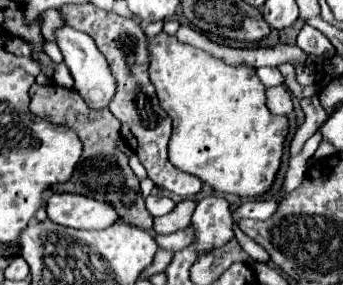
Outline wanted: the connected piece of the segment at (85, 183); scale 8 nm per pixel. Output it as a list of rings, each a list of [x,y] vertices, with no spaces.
[[[34,84],[30,88],[30,112],[40,120],[70,126],[84,144],[82,158],[72,178],[64,184],[54,184],[52,192],[82,194],[82,196],[112,204],[112,208],[118,212],[122,222],[128,222],[144,230],[152,228],[152,214],[146,210],[138,178],[128,166],[128,156],[124,156],[124,152],[116,144],[120,140],[120,122],[114,118],[110,110],[92,112],[76,90],[60,88],[56,84],[48,84],[48,86]]]

